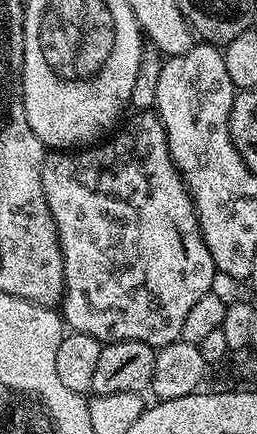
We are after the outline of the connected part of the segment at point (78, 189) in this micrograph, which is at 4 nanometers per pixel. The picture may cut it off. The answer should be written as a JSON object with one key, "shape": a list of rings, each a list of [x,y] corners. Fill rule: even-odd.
{"shape":[[[152,110],[141,111],[117,136],[111,136],[95,146],[84,146],[79,150],[52,150],[44,158],[42,190],[50,206],[50,214],[54,218],[64,263],[62,319],[71,331],[90,334],[101,342],[113,344],[119,340],[137,340],[159,350],[180,339],[182,326],[186,323],[186,314],[190,314],[190,310],[198,303],[198,298],[202,298],[202,294],[213,291],[215,284],[212,283],[218,279],[216,263],[214,258],[210,258],[210,250],[200,232],[200,223],[196,217],[196,207],[192,205],[192,196],[188,192],[188,187],[184,185],[184,179],[180,177],[180,169],[172,161],[166,142],[166,130],[162,126],[160,117]]]}

